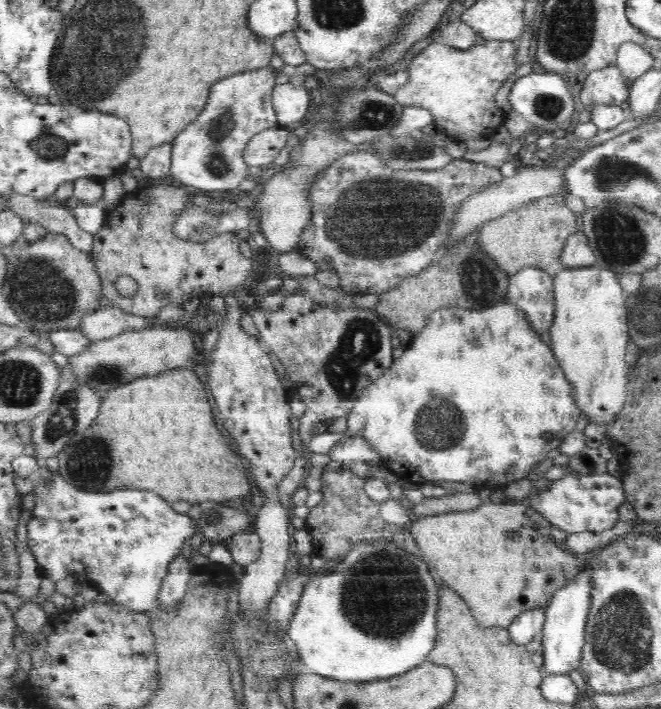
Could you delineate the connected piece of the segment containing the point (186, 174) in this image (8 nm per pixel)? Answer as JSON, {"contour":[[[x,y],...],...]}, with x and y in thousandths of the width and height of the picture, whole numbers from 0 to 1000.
{"contour":[[[405,93],[330,116],[307,158],[262,197],[256,252],[301,267],[307,274],[357,267],[374,248],[368,217],[375,199],[386,189],[421,178],[410,131],[419,121],[418,110],[439,100],[436,93],[427,100],[415,100]]]}

